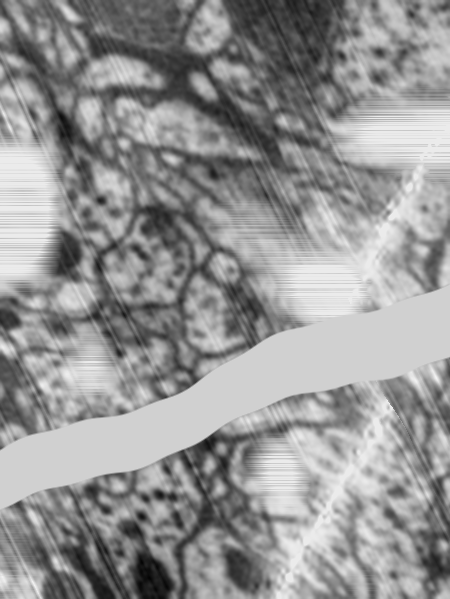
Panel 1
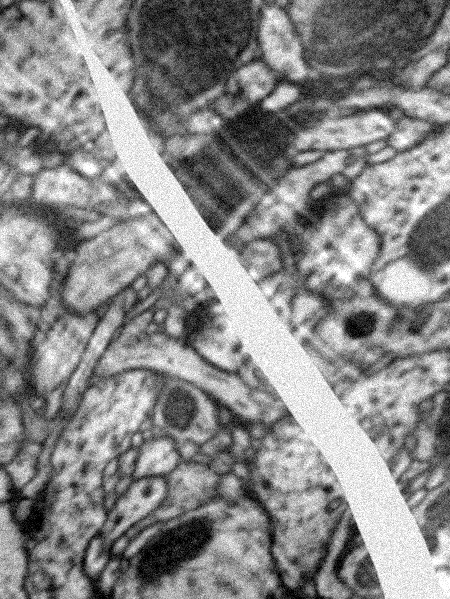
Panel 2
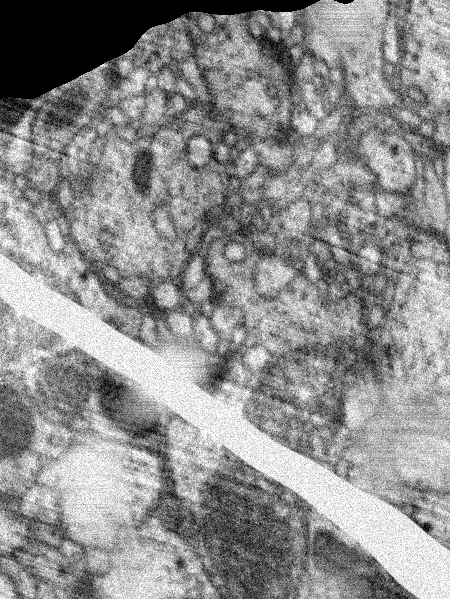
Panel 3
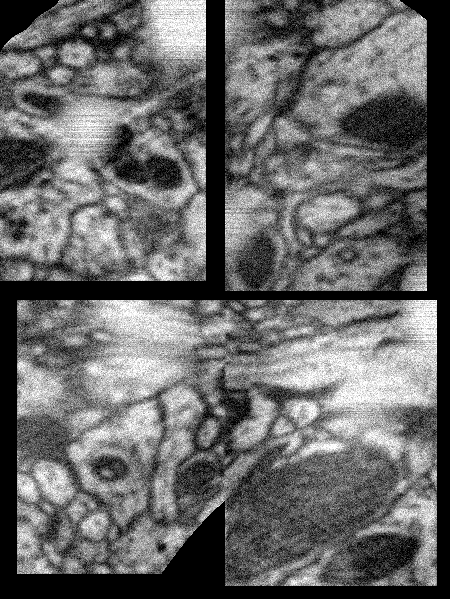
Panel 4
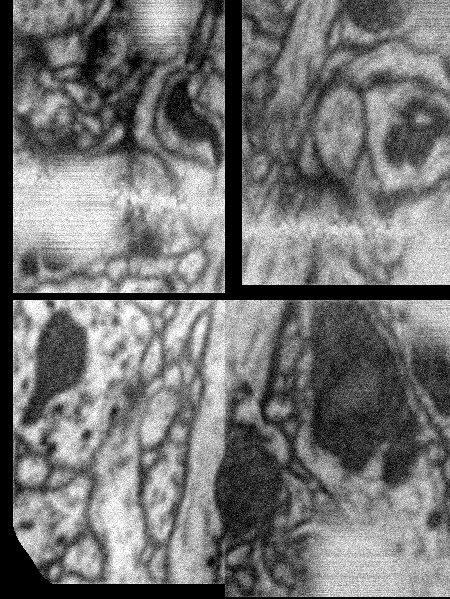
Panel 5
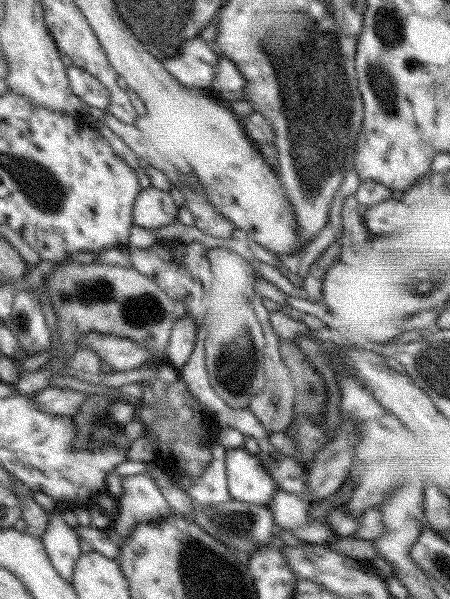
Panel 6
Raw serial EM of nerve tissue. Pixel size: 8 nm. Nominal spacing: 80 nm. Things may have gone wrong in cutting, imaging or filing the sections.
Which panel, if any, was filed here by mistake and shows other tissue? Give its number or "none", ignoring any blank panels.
3

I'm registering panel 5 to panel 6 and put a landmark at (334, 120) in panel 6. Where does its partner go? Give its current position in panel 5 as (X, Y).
(362, 342)

